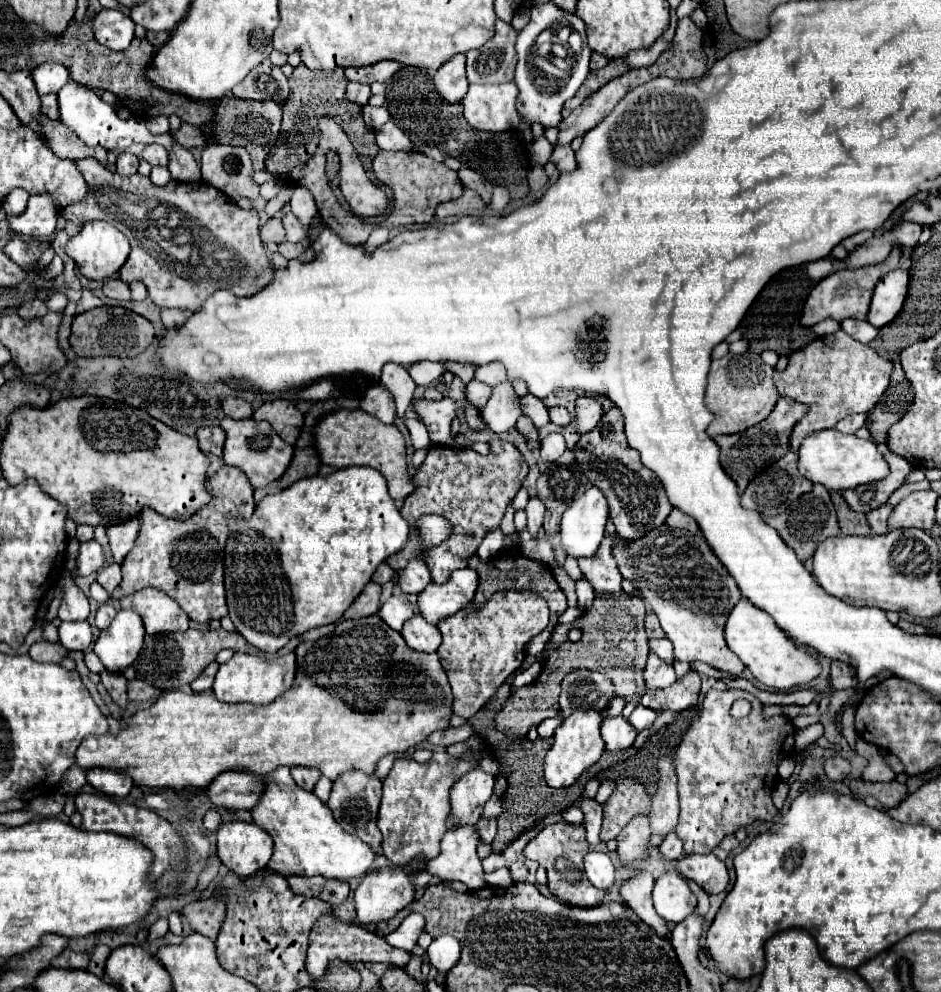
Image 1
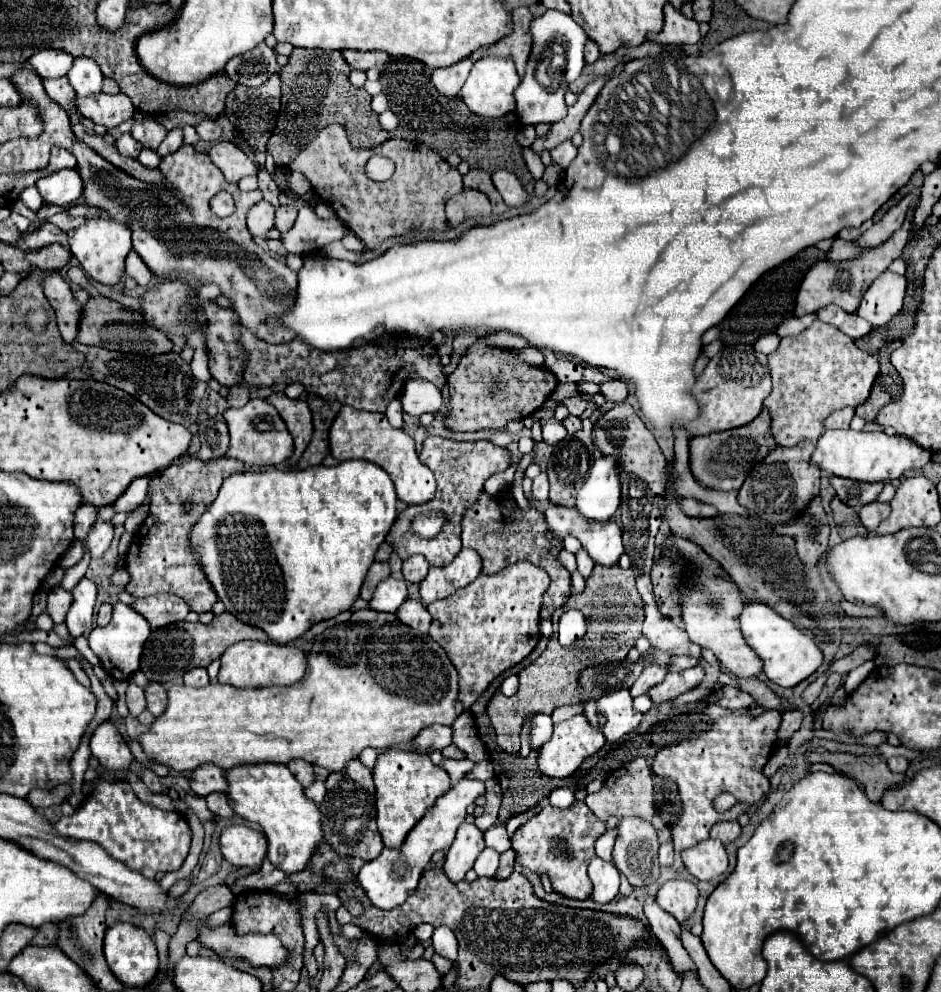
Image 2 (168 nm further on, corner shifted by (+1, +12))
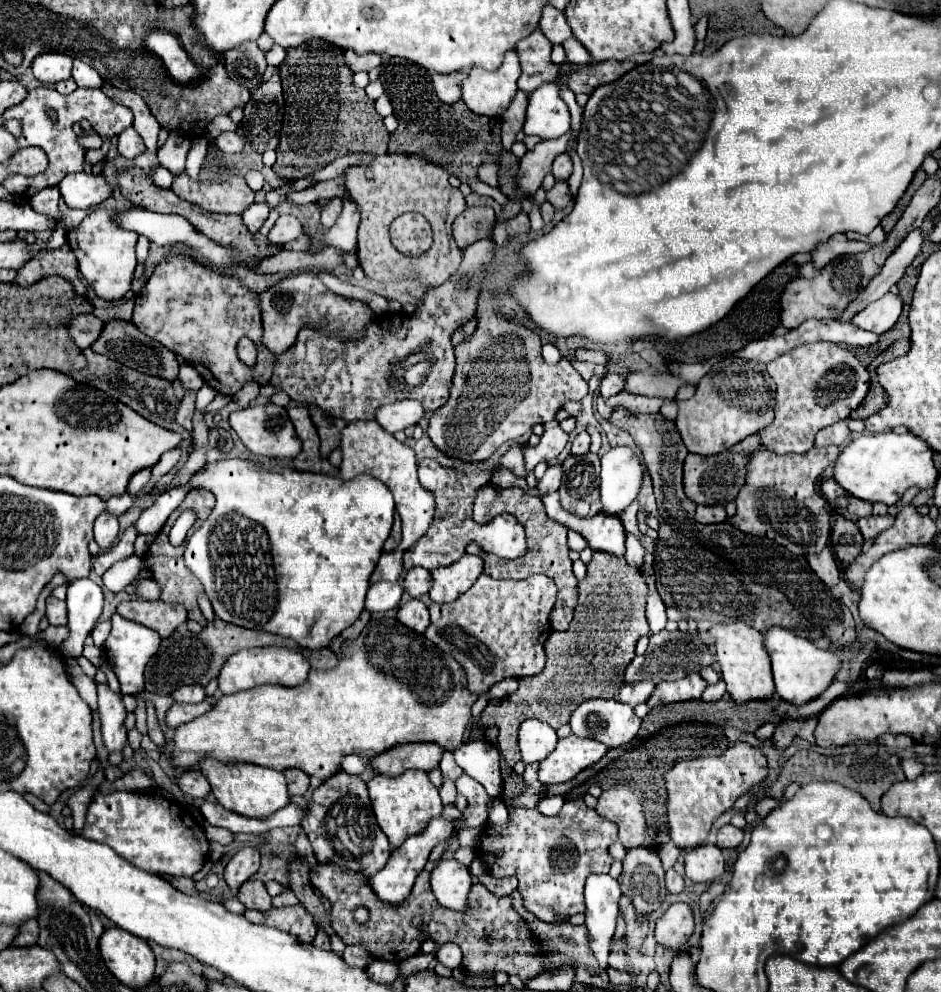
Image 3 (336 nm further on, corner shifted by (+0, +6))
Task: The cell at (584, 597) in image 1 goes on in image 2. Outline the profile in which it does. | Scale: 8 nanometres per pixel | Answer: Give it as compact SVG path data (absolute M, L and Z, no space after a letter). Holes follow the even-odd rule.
M581 548L575 556L577 556L577 570L581 572L583 578L589 578L589 574L591 574L591 570L593 570L593 566L595 566L593 560L589 558L589 554L587 554L583 548Z

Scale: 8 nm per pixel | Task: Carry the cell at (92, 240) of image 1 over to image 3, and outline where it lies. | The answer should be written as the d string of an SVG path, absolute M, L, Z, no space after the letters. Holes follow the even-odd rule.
M94 210L80 222L74 246L74 254L78 258L78 270L100 298L108 302L118 302L130 290L136 268L136 254L134 254L136 240L138 240L136 232L124 230L118 224L118 212Z

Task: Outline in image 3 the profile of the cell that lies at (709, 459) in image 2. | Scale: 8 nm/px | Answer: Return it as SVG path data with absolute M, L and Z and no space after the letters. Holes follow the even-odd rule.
M758 434L744 438L736 446L728 448L722 454L716 456L698 456L698 454L688 454L684 462L684 486L686 486L686 496L704 506L714 506L714 504L728 504L736 498L740 486L744 484L744 474L746 474L746 460L748 456L760 446Z

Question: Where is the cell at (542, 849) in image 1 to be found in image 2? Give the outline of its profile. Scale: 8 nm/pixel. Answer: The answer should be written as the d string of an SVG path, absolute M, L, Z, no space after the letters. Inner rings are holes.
M575 802L571 808L555 808L555 806L545 806L537 816L533 816L529 822L525 822L511 838L513 842L513 850L517 852L519 856L519 862L533 870L533 872L547 872L549 878L551 878L551 884L553 884L553 890L555 892L561 892L563 896L569 896L569 898L589 898L591 892L593 892L593 884L589 882L587 878L587 864L589 864L589 858L595 854L593 850L593 844L595 840L605 832L605 822L601 822L589 808L585 802Z

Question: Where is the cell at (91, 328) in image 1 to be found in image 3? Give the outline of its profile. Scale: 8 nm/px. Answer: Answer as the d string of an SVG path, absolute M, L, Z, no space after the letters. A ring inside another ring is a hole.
M112 320L104 326L104 332L102 336L90 346L94 352L98 354L104 354L108 358L114 358L134 370L140 370L140 372L146 372L150 376L158 376L158 378L164 378L168 382L174 382L176 376L178 376L178 360L174 354L170 354L168 348L164 348L162 344L146 338L132 322L124 322L124 320Z

